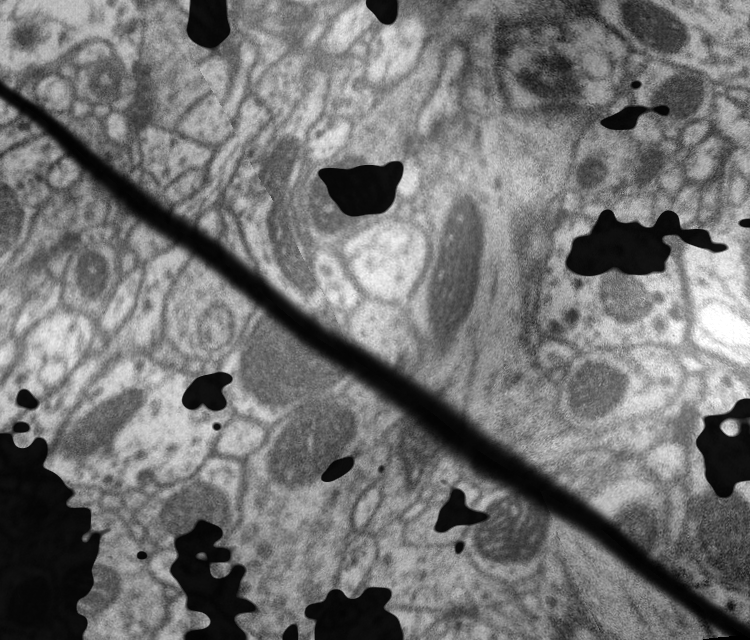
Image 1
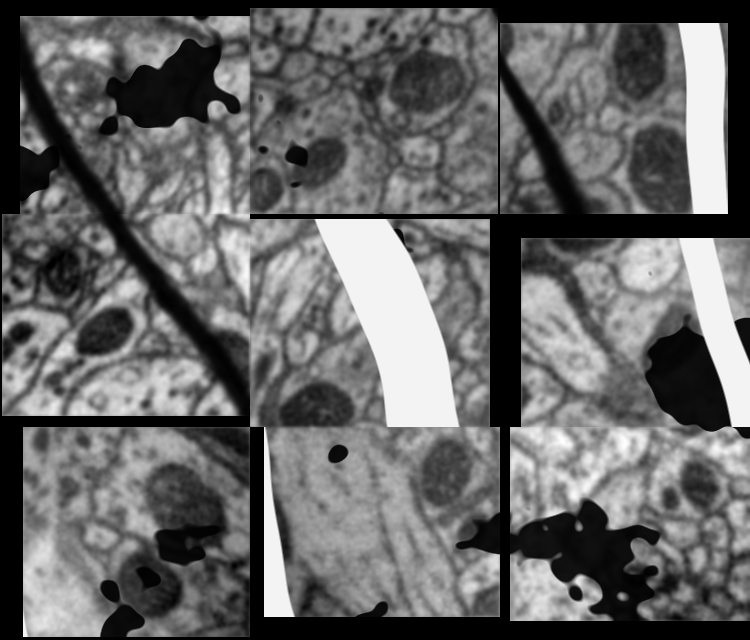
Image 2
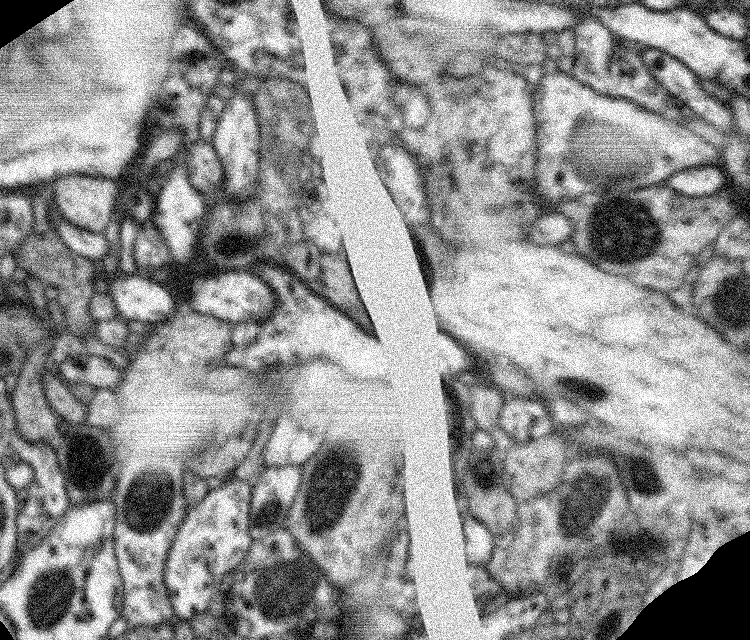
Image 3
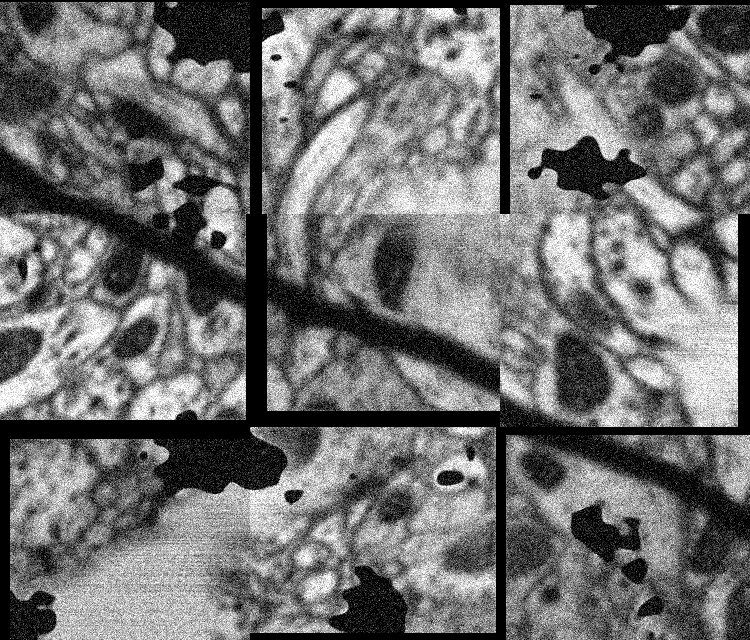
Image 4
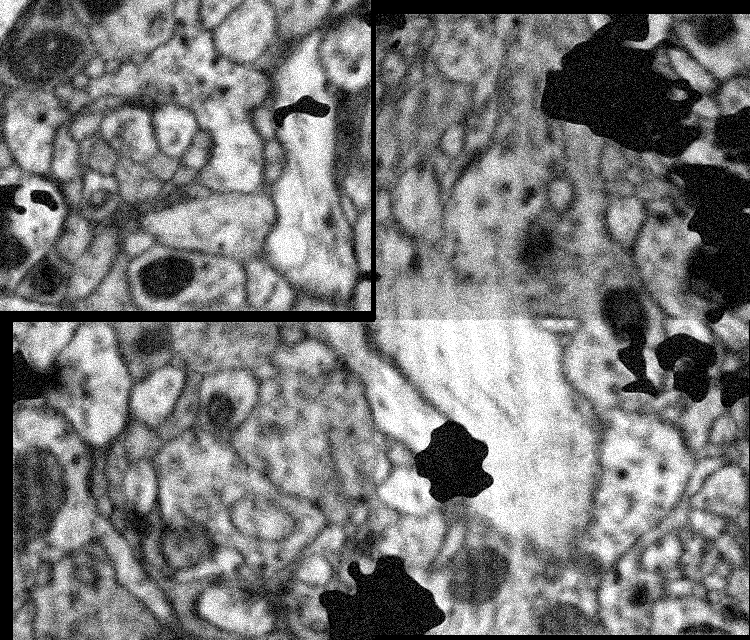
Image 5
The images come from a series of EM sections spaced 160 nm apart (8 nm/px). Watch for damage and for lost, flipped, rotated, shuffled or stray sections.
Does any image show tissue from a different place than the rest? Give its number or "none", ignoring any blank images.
none

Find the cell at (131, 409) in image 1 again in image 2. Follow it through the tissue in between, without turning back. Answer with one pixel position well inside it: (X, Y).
(131, 410)

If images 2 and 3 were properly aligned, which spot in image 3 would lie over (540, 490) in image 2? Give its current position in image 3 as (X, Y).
(388, 42)

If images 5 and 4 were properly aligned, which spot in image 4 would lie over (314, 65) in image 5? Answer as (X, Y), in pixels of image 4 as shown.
(301, 88)

